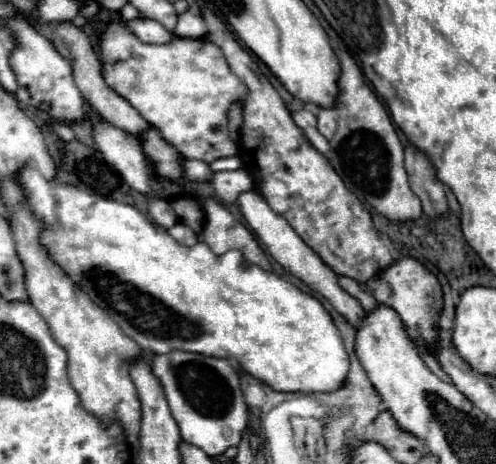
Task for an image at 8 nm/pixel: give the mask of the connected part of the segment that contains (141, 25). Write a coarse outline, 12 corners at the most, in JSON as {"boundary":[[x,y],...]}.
{"boundary":[[144,17],[126,25],[144,43],[162,43],[174,37],[158,21]]}

